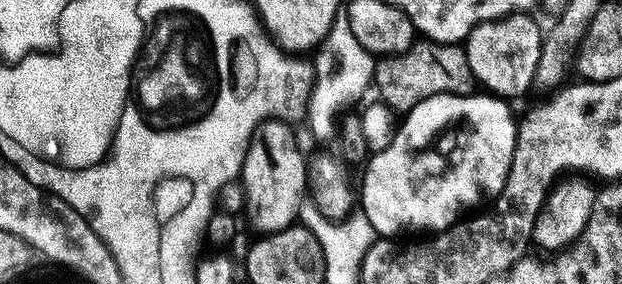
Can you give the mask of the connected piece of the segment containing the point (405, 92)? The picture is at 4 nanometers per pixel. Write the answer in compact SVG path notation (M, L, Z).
M414 41L411 49L399 55L389 55L376 60L373 83L377 89L380 102L386 103L395 113L408 113L419 105L419 101L427 101L427 97L436 95L472 95L475 91L475 80L471 73L471 65L467 65L464 46L456 43L434 43L432 41Z

